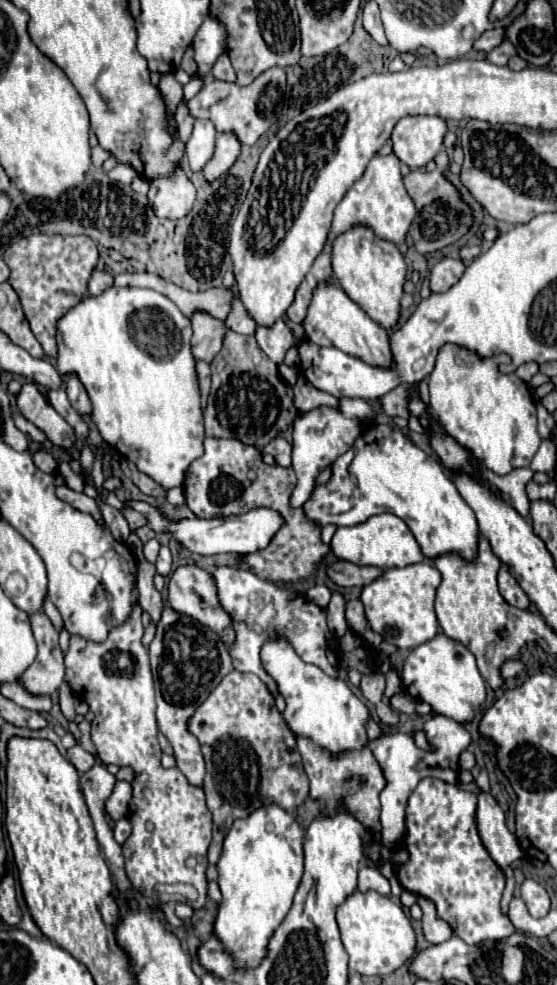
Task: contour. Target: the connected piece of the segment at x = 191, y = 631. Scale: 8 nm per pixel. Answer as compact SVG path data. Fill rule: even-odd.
M167 607L161 621L157 623L157 635L149 645L149 655L157 691L159 731L169 739L175 751L177 769L187 777L191 785L201 787L205 777L205 761L199 741L187 731L187 719L195 713L199 703L203 703L203 699L207 699L207 695L219 685L219 681L233 671L229 651L219 635L207 631L207 627L195 623L195 619L187 619L187 615L179 615L177 611L171 611L171 607Z

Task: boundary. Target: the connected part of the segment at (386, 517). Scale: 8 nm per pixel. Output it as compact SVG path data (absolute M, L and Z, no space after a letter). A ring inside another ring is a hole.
M381 513L381 515L369 517L365 523L359 523L353 527L339 527L331 539L331 551L339 559L345 559L357 565L375 565L381 569L405 567L405 565L421 563L425 559L407 523L393 513Z

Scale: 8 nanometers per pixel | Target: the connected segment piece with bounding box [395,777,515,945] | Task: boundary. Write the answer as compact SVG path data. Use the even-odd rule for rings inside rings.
M423 779L409 795L405 817L405 839L401 847L409 851L409 861L395 871L401 885L435 903L437 915L445 919L453 933L465 943L499 941L515 933L513 923L499 909L505 889L505 875L481 845L475 827L477 795L439 779Z

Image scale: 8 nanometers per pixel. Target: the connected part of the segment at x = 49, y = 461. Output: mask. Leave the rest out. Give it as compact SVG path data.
M35 451L33 453L33 463L43 471L43 473L55 473L57 471L57 461L51 453L47 451Z

